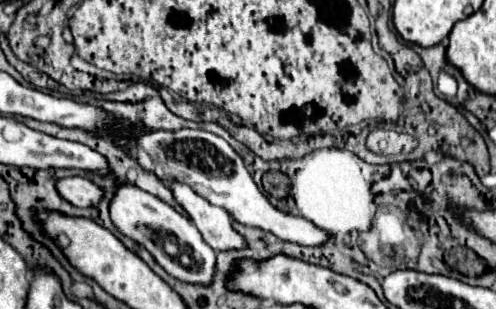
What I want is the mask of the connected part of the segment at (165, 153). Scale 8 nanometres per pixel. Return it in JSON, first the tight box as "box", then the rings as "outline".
{"box":[130,129,332,247],"outline":[[[140,129],[142,135],[138,141],[130,139],[130,151],[138,157],[138,163],[154,171],[162,181],[180,181],[190,185],[200,197],[226,209],[238,223],[248,227],[258,227],[274,233],[278,239],[302,245],[302,247],[318,247],[332,239],[324,229],[318,229],[314,223],[304,217],[290,215],[286,211],[276,209],[268,197],[256,187],[252,175],[244,167],[242,157],[218,135],[202,131],[202,129],[180,129],[180,131],[148,131]]]}

